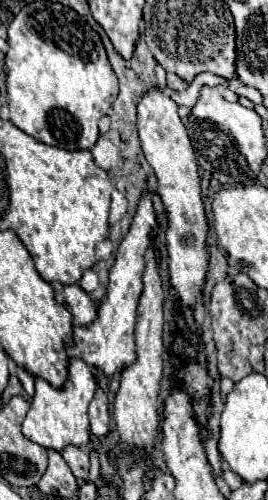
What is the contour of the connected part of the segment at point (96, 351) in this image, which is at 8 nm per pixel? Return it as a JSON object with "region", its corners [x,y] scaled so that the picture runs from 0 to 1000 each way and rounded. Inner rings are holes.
{"region":[[[534,384],[519,396],[519,412],[504,424],[504,436],[489,444],[481,464],[451,480],[437,508],[429,508],[429,528],[407,540],[407,568],[399,568],[399,588],[392,600],[369,612],[369,632],[340,652],[276,654],[272,676],[280,676],[280,696],[250,696],[250,708],[265,716],[295,716],[340,736],[369,740],[392,752],[422,752],[451,744],[459,736],[489,732],[504,724],[504,624],[511,624],[511,604],[534,584],[534,544],[541,544],[541,504],[563,492],[563,464],[586,452],[586,428],[563,404],[563,388]]]}

